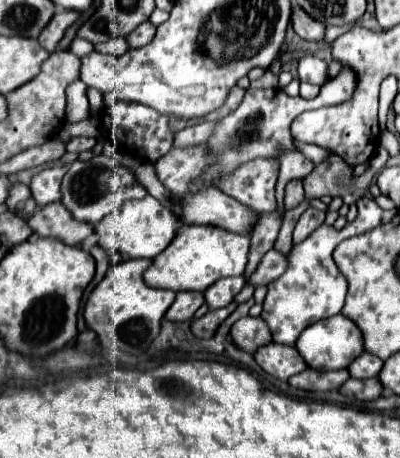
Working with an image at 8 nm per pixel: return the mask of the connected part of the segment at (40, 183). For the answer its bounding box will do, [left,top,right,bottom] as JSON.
[30,167,66,207]

